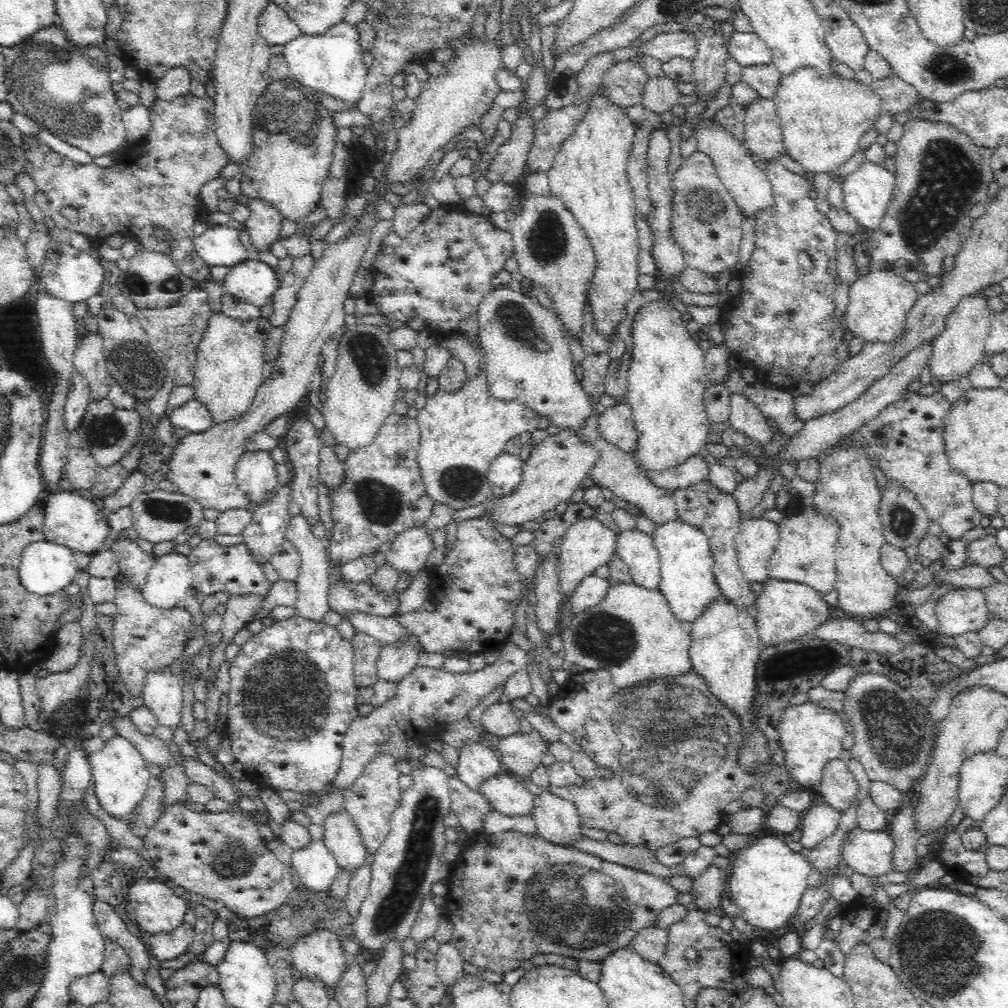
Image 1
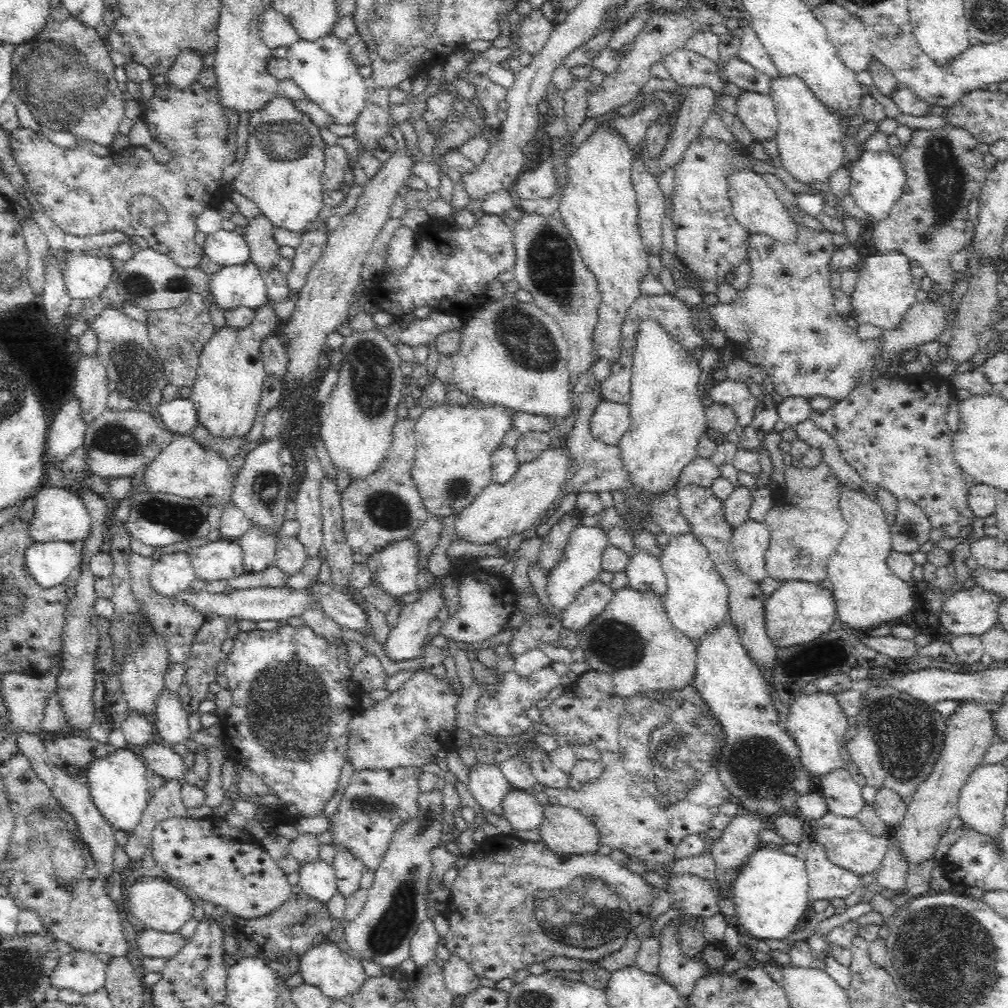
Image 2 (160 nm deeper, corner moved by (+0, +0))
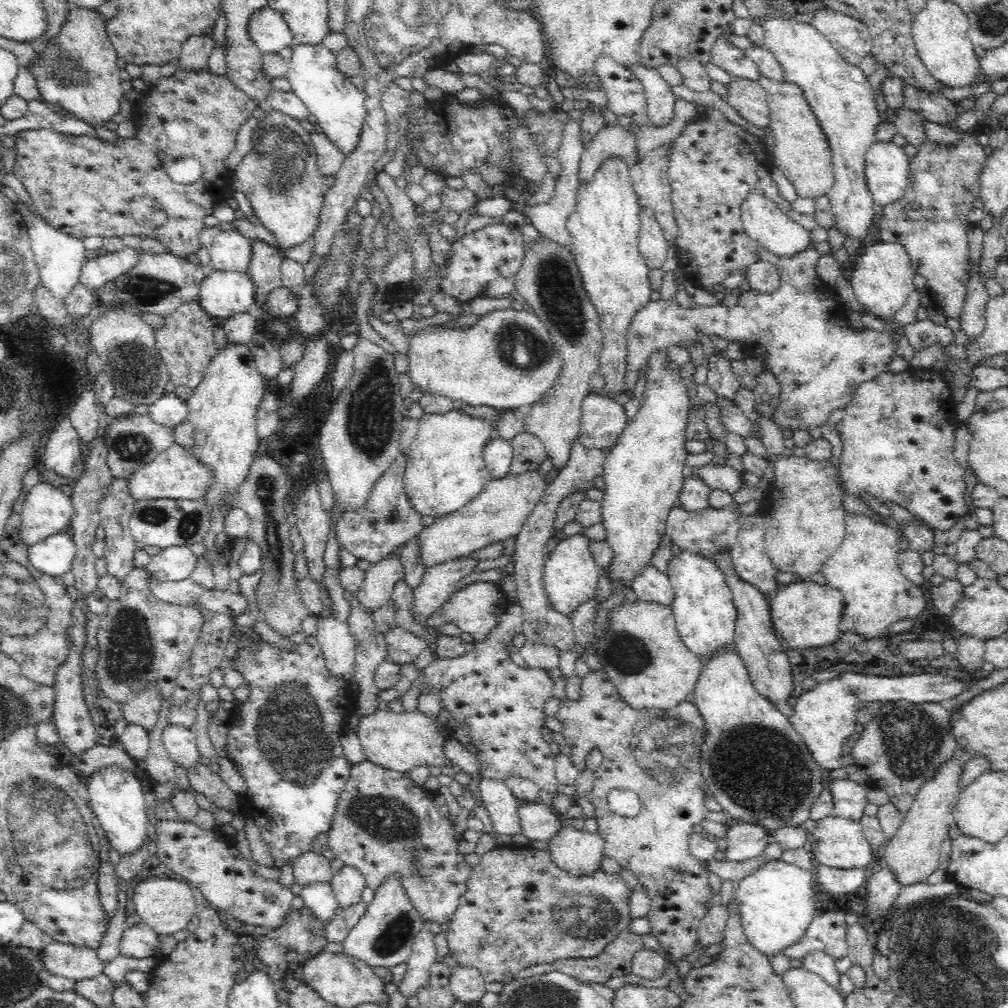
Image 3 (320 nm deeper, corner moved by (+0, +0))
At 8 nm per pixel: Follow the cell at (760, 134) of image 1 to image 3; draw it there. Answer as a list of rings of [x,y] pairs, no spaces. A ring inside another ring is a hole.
[[[733,79],[727,86],[728,102],[752,126],[768,128],[770,126],[770,107],[768,95],[758,82]]]

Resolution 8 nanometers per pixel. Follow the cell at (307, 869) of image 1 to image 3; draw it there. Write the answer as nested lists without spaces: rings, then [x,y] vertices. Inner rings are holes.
[[[318,880],[318,882],[310,882],[303,887],[301,897],[304,900],[304,906],[310,907],[314,915],[318,915],[322,921],[326,922],[337,907],[330,882]]]

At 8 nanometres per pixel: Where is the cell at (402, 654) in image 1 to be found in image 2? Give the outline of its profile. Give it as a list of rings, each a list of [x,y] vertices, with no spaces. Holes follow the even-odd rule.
[[[440,584],[419,591],[418,600],[402,608],[399,620],[390,629],[384,642],[384,652],[392,662],[406,662],[415,659],[422,650],[428,636],[428,626],[444,606]]]

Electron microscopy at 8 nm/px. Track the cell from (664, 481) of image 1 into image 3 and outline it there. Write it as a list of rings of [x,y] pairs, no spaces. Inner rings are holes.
[[[712,463],[704,466],[689,468],[687,476],[697,476],[701,481],[711,489],[719,488],[730,494],[741,490],[741,484],[737,477],[737,472],[728,466],[718,466]]]

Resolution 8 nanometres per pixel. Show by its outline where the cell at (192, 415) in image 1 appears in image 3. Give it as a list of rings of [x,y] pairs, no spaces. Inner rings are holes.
[[[166,394],[149,406],[149,415],[155,424],[176,429],[188,419],[187,402],[177,398],[175,394]]]

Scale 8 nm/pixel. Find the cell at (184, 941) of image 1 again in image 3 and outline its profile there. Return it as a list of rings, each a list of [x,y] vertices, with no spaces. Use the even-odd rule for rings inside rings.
[[[140,921],[136,925],[128,926],[124,931],[119,954],[132,958],[150,958],[158,952],[160,944],[160,935],[147,926],[144,921]]]

